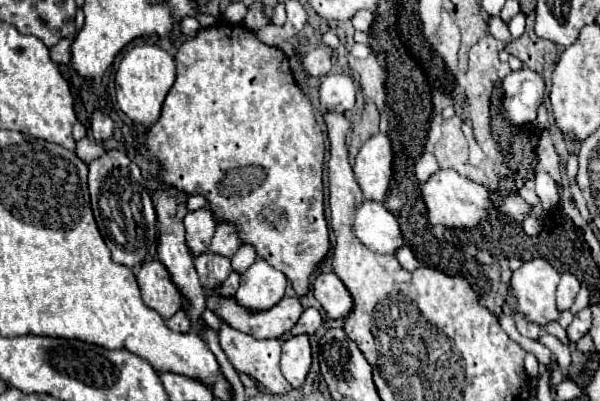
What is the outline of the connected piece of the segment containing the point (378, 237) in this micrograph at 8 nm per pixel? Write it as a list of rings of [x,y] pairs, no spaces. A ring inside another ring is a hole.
[[[364,200],[356,210],[354,232],[364,246],[380,254],[394,254],[404,244],[398,220],[382,202]]]

